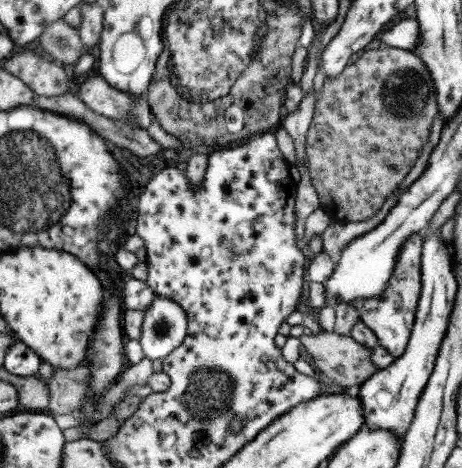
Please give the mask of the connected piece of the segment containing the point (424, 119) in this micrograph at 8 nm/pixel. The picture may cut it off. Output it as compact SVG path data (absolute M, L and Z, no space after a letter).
M381 47L379 49L369 49L355 62L350 63L340 76L325 80L323 90L315 102L314 118L310 124L310 130L306 134L305 155L307 156L307 168L311 178L312 186L317 192L320 208L326 212L332 222L362 222L376 215L376 212L383 208L384 202L398 190L398 184L406 178L410 168L422 154L422 148L428 144L430 138L430 128L432 122L438 114L438 101L436 101L436 85L432 82L430 71L424 67L424 61L418 55L408 50L393 47Z

